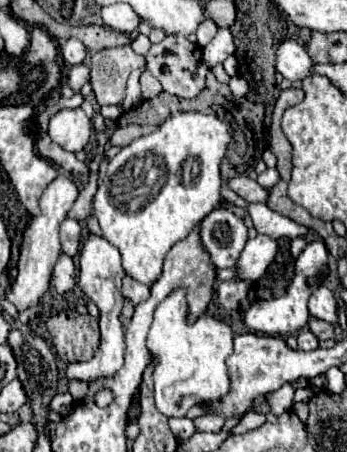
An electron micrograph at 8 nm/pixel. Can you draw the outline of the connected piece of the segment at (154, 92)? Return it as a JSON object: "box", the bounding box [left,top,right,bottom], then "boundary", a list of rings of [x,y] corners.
{"box":[140,70,162,100],"boundary":[[[148,70],[142,72],[140,86],[142,86],[142,96],[144,96],[144,100],[152,100],[152,98],[156,98],[156,96],[162,92],[162,84],[160,84]]]}

